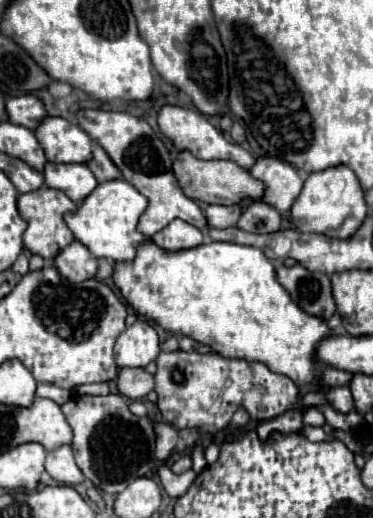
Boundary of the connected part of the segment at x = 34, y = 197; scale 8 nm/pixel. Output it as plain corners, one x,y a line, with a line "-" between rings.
40,187
38,191
32,193
24,193
18,197
18,211
20,215
28,221
28,229
24,231
24,247
40,257
44,257
46,261
52,261
66,245
70,245
74,241
74,235
70,233
64,215
66,213
74,213
78,209
78,205
74,201
70,201
62,191
50,189
50,187

